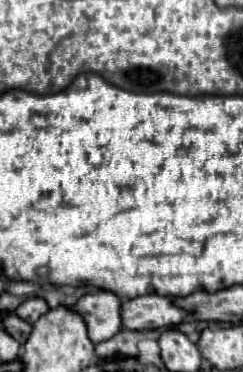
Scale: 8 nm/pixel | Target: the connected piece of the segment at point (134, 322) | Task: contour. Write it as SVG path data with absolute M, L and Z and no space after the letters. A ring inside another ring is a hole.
M156 293L142 295L134 299L122 301L122 325L128 331L144 331L158 329L168 325L178 325L186 311L172 305L170 297L160 297Z

